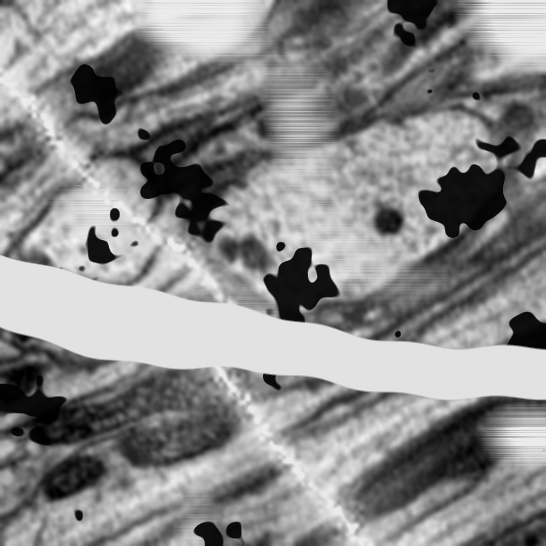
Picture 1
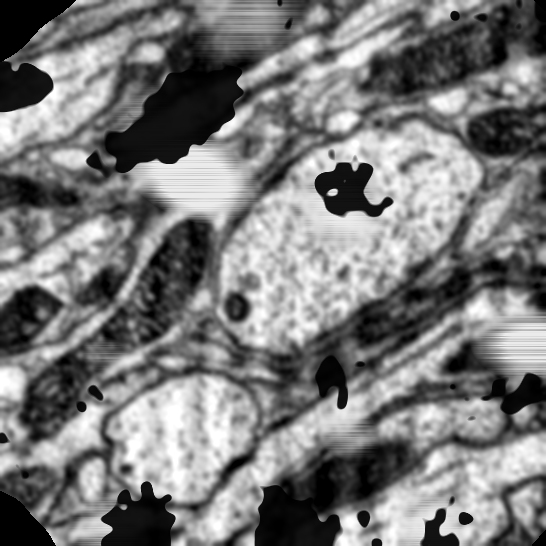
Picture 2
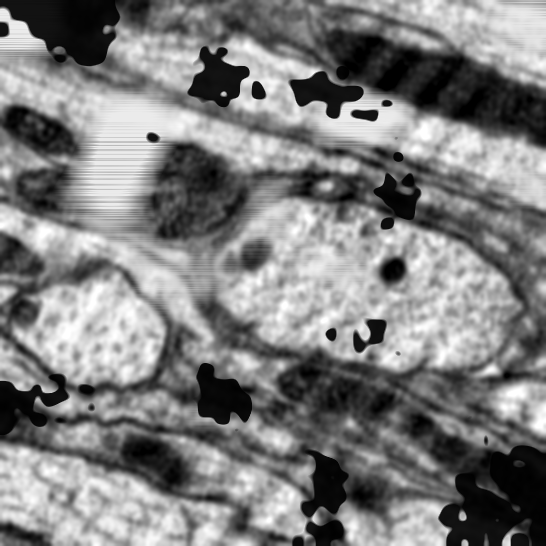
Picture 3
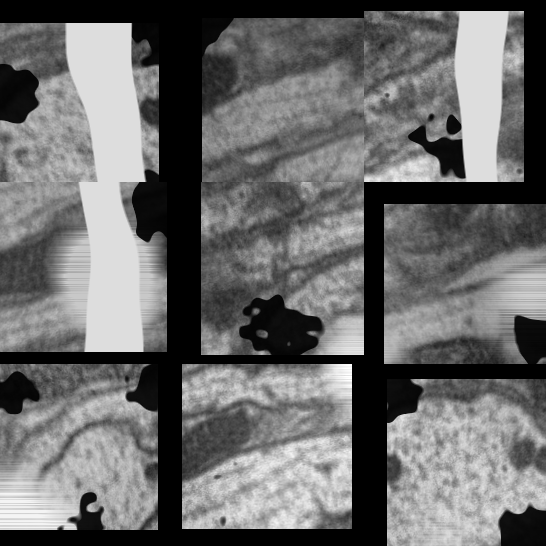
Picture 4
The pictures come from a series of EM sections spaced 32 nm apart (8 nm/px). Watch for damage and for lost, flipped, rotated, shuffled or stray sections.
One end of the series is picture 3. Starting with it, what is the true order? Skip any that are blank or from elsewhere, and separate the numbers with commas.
3, 1, 4, 2

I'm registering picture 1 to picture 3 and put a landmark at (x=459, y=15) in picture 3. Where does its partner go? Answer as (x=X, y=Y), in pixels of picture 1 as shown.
(x=488, y=509)

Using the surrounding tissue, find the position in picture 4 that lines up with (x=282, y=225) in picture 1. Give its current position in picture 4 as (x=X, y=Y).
(x=484, y=479)

